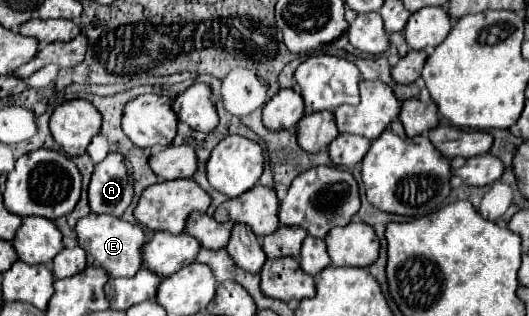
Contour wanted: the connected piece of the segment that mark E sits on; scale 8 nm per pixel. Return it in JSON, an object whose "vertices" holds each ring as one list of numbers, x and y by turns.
{"vertices":[[88,214,76,224,78,244,88,254,88,266,106,270,112,278,134,276,142,268,142,246,146,244,146,234,140,224,130,224,116,216]]}

